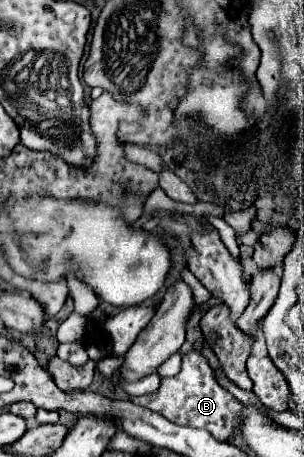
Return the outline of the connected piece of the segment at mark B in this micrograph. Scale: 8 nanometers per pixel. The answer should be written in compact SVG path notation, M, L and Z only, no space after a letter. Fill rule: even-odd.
M198 352L184 354L182 370L180 374L172 378L162 378L160 388L146 396L130 396L130 400L138 406L146 406L150 410L156 410L170 422L190 426L190 428L204 428L208 430L216 440L228 440L234 436L234 432L240 430L242 424L242 410L244 406L228 392L224 390L216 378L212 368L208 366L206 358Z

